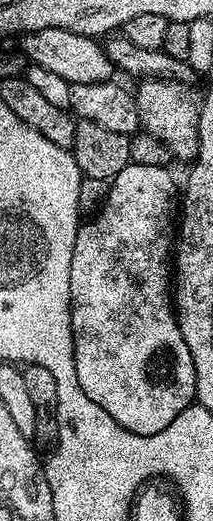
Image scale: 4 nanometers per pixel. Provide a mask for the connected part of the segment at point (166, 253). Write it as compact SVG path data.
M146 164L131 165L122 168L122 172L118 172L118 176L111 179L111 186L103 206L95 212L94 216L89 217L81 225L80 231L76 233L76 239L74 240L74 260L70 260L70 300L72 301L70 313L72 315L72 339L74 340L74 364L78 368L78 384L82 384L82 392L86 392L86 396L90 396L90 400L94 400L94 404L98 404L98 408L102 408L102 412L110 412L110 416L114 416L114 420L118 420L118 424L122 424L122 428L126 428L131 434L157 434L158 432L162 432L187 406L193 405L196 397L194 360L190 356L190 348L186 348L186 340L182 340L182 332L180 331L180 325L176 319L176 311L174 309L174 286L170 281L170 267L174 262L174 227L178 222L178 182L176 186L175 180L172 179L172 172L167 166L146 168Z

